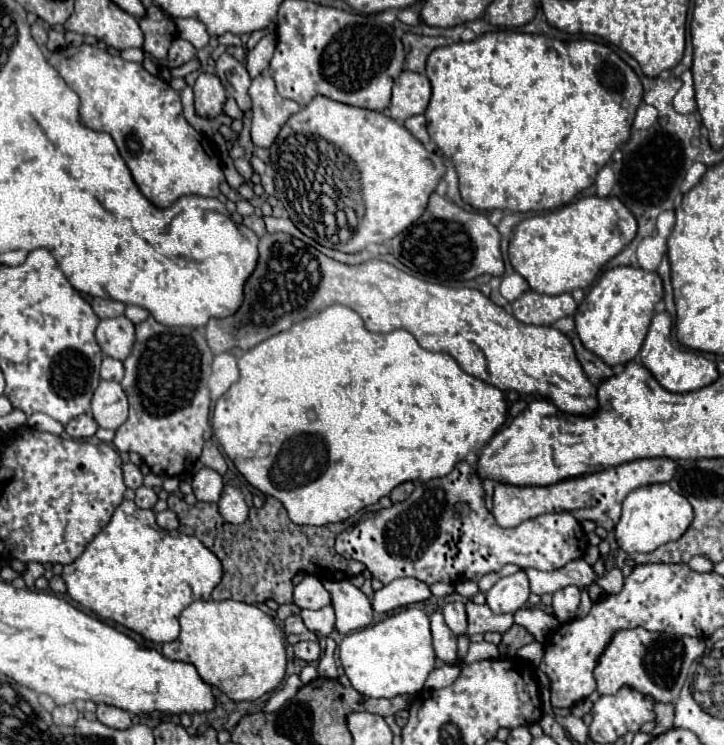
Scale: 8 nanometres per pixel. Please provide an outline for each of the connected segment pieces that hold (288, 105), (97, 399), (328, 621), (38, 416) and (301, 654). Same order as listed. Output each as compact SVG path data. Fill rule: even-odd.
M260 75L252 79L250 85L252 99L252 141L256 147L268 149L282 125L290 119L290 115L300 111L296 101L284 99L278 95L274 79L270 75Z
M100 381L92 397L92 413L104 429L118 429L128 419L128 399L120 383Z
M326 605L324 609L318 609L318 611L304 609L300 613L300 617L304 619L304 625L310 631L314 631L318 637L328 637L334 629L334 609L332 609L332 605Z
M32 413L28 417L28 425L36 431L48 431L48 433L54 433L54 435L60 435L64 431L64 427L58 421L54 421L52 417L48 417L44 413Z
M298 641L294 645L294 655L306 663L312 663L320 659L320 647L318 643L312 643L312 641Z

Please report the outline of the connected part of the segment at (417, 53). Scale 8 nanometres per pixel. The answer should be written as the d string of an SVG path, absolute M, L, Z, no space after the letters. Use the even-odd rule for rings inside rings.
M404 33L402 43L404 43L404 51L406 51L406 69L416 71L416 73L424 73L426 57L430 55L430 51L436 47L448 45L448 39Z

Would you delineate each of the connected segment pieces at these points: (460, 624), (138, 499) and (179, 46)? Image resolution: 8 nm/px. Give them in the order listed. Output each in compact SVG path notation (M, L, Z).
M456 601L456 603L444 605L442 615L444 615L446 625L450 627L450 631L452 631L454 635L464 635L464 633L466 633L468 623L466 623L466 607L464 607L464 603Z
M138 487L136 489L136 497L134 497L134 503L140 507L140 509L152 509L154 503L158 501L156 493L150 489L150 487Z
M178 37L178 39L170 45L170 51L168 51L168 57L166 57L166 65L168 65L170 69L180 67L180 65L188 63L190 59L194 59L196 53L198 53L198 49L196 49L192 43L188 43L188 41L184 41L184 39Z

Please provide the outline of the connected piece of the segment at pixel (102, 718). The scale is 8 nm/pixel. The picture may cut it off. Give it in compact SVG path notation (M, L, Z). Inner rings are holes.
M98 705L96 717L100 723L114 727L114 729L128 729L132 725L132 717L128 711L112 707L112 705Z

